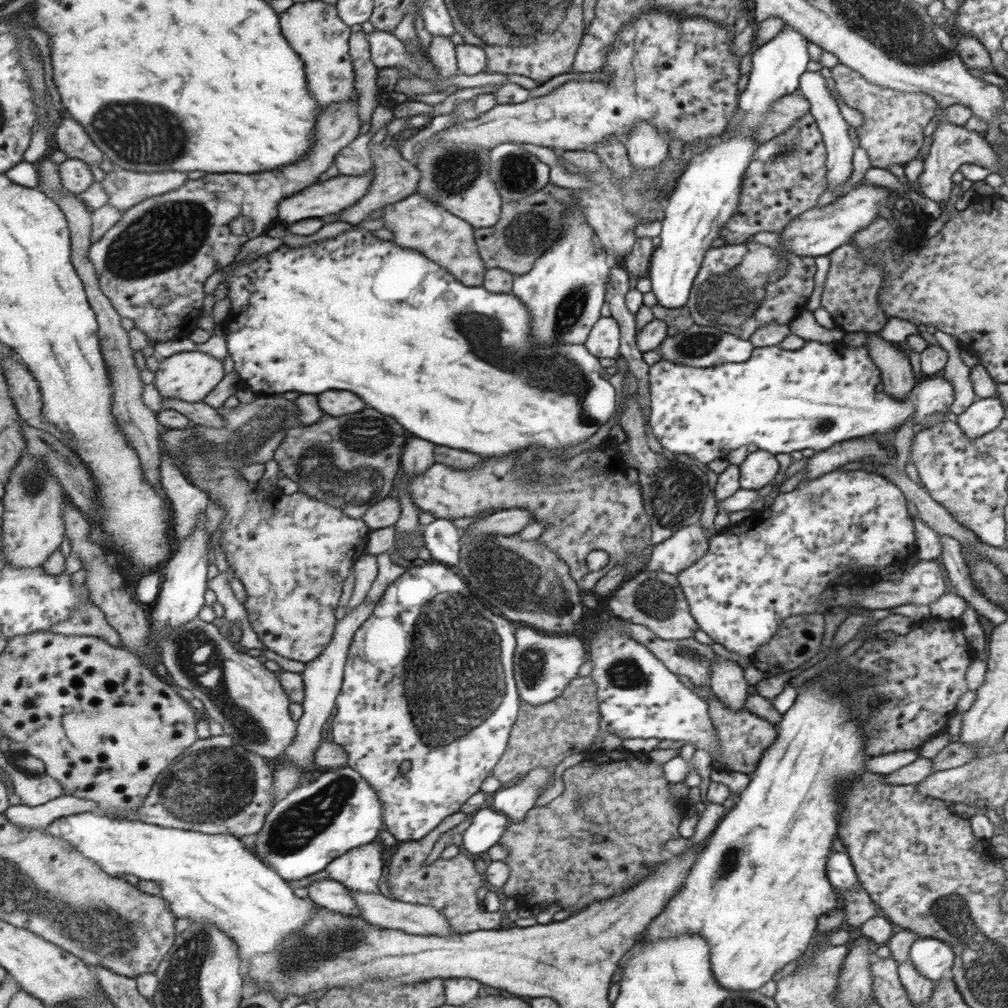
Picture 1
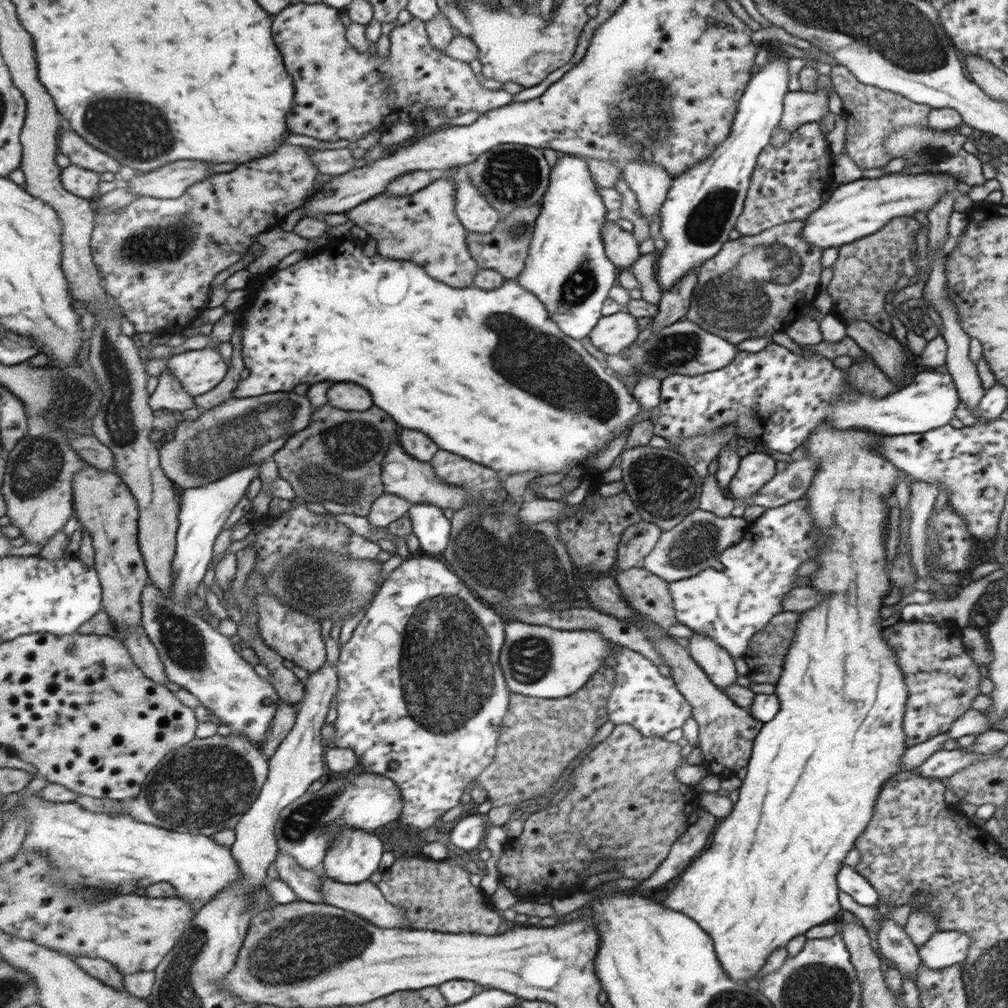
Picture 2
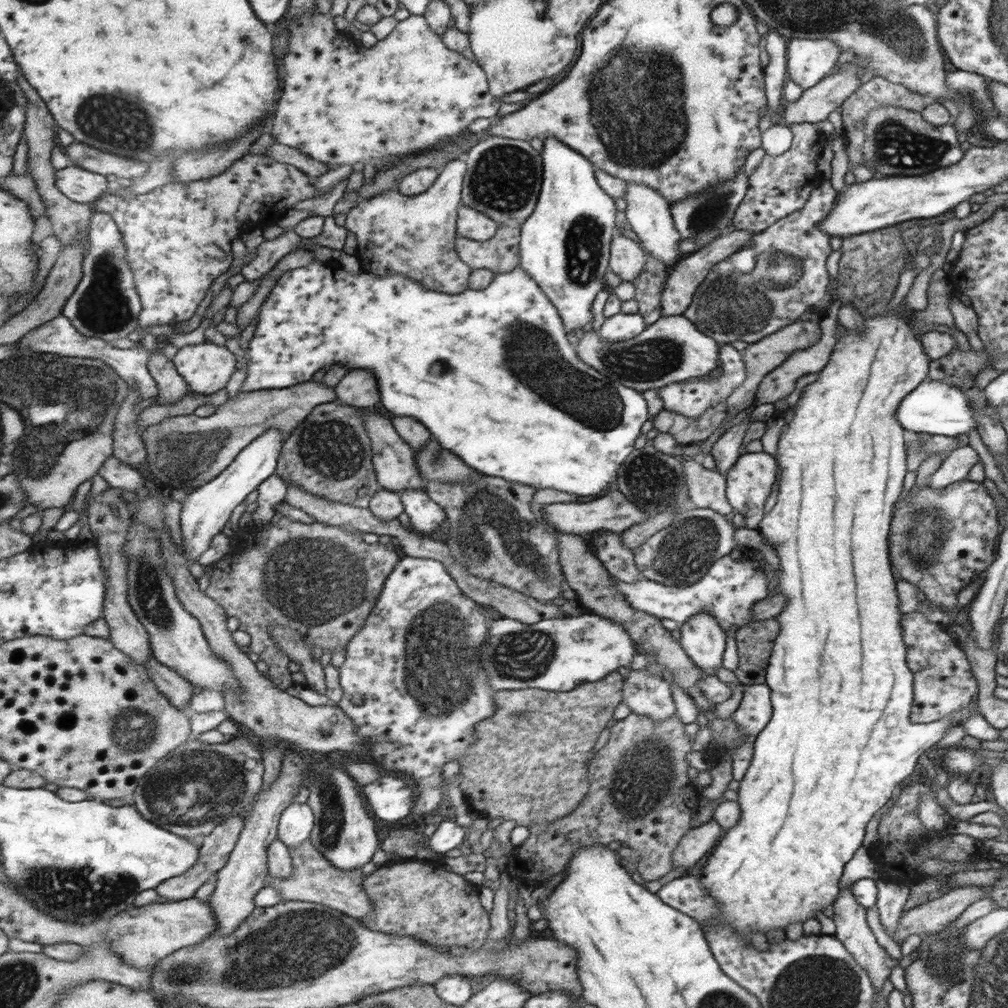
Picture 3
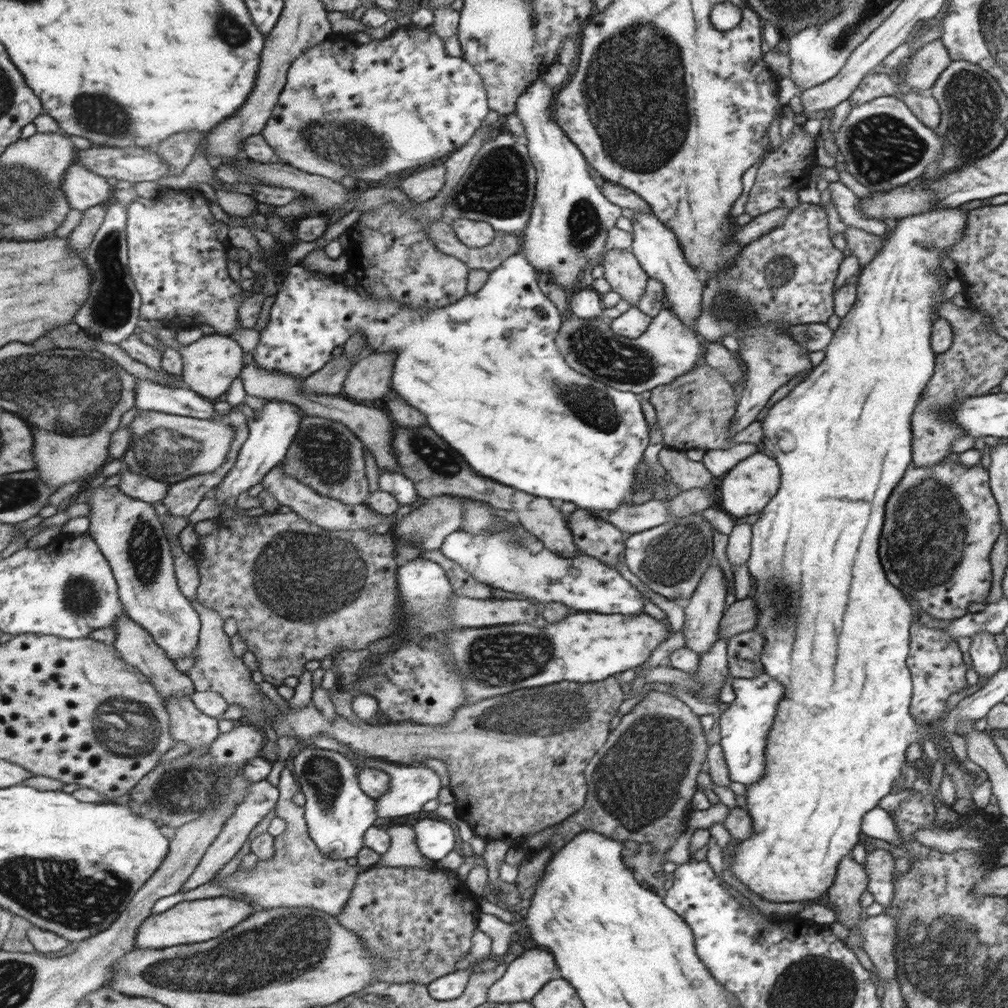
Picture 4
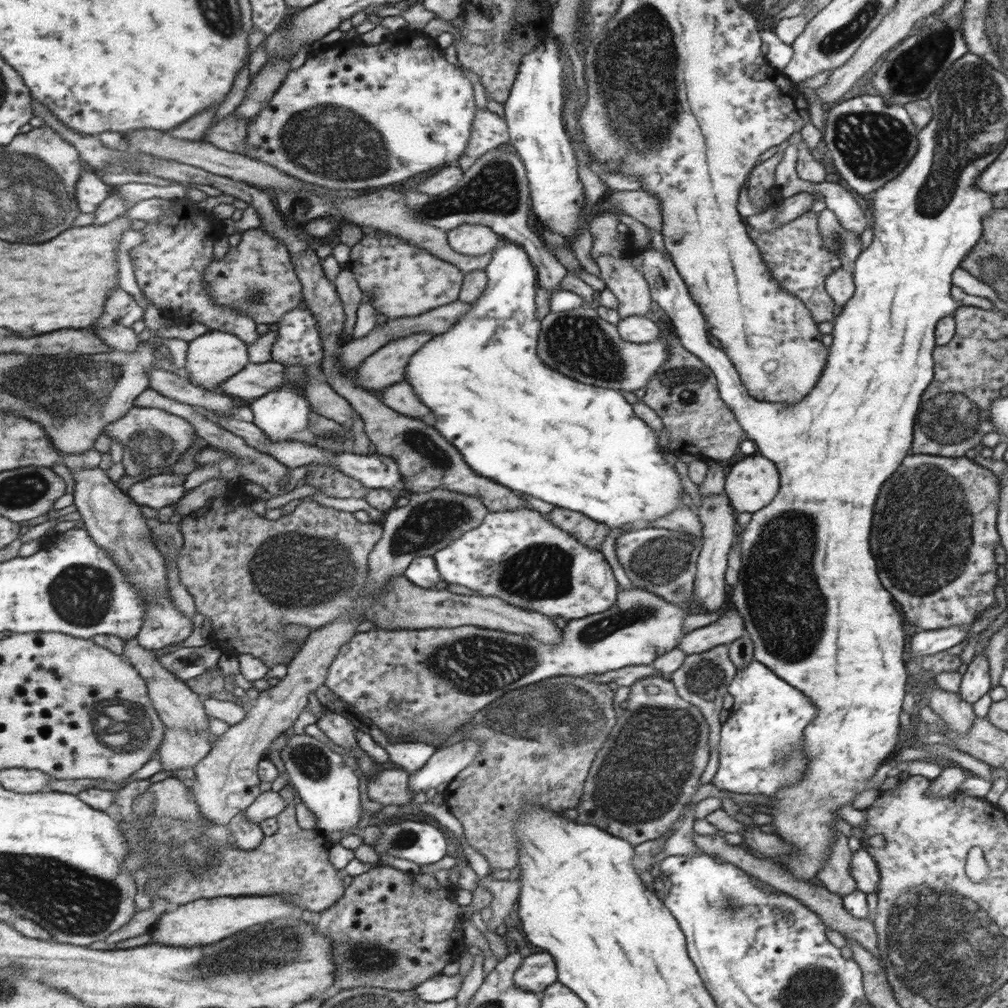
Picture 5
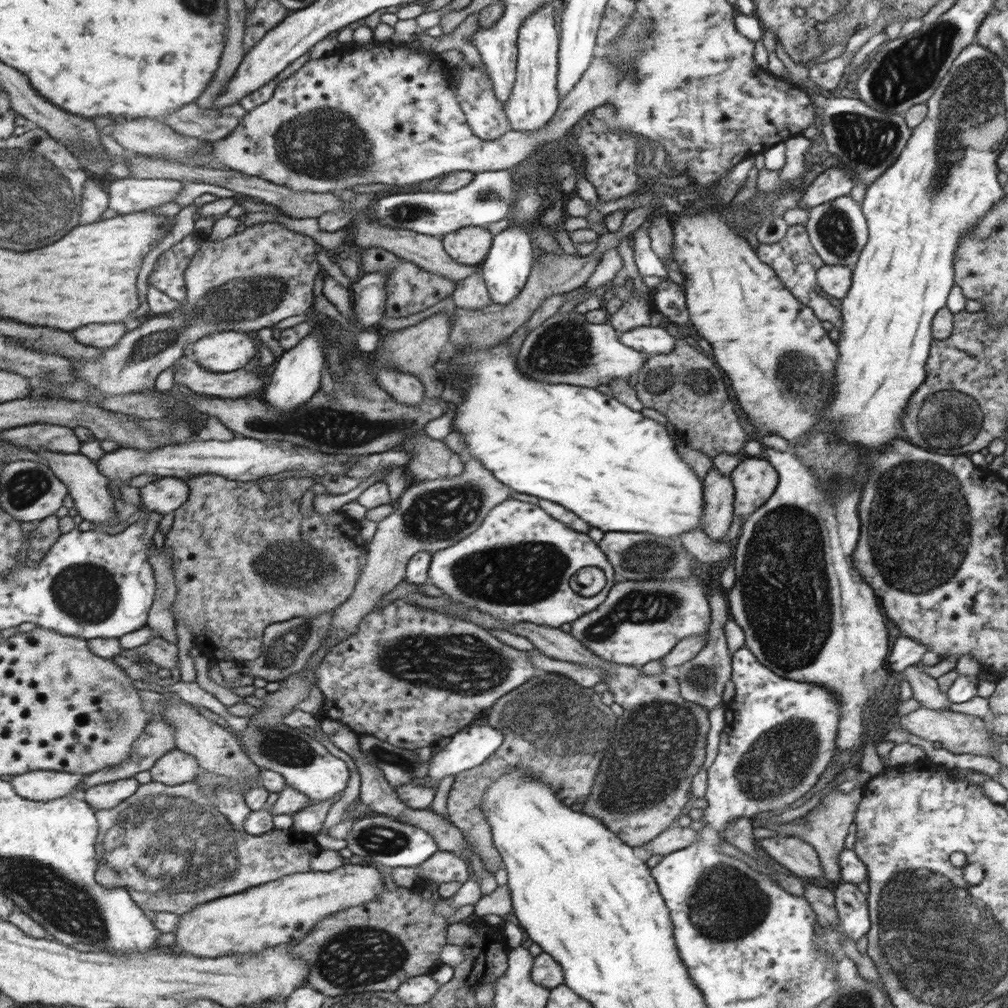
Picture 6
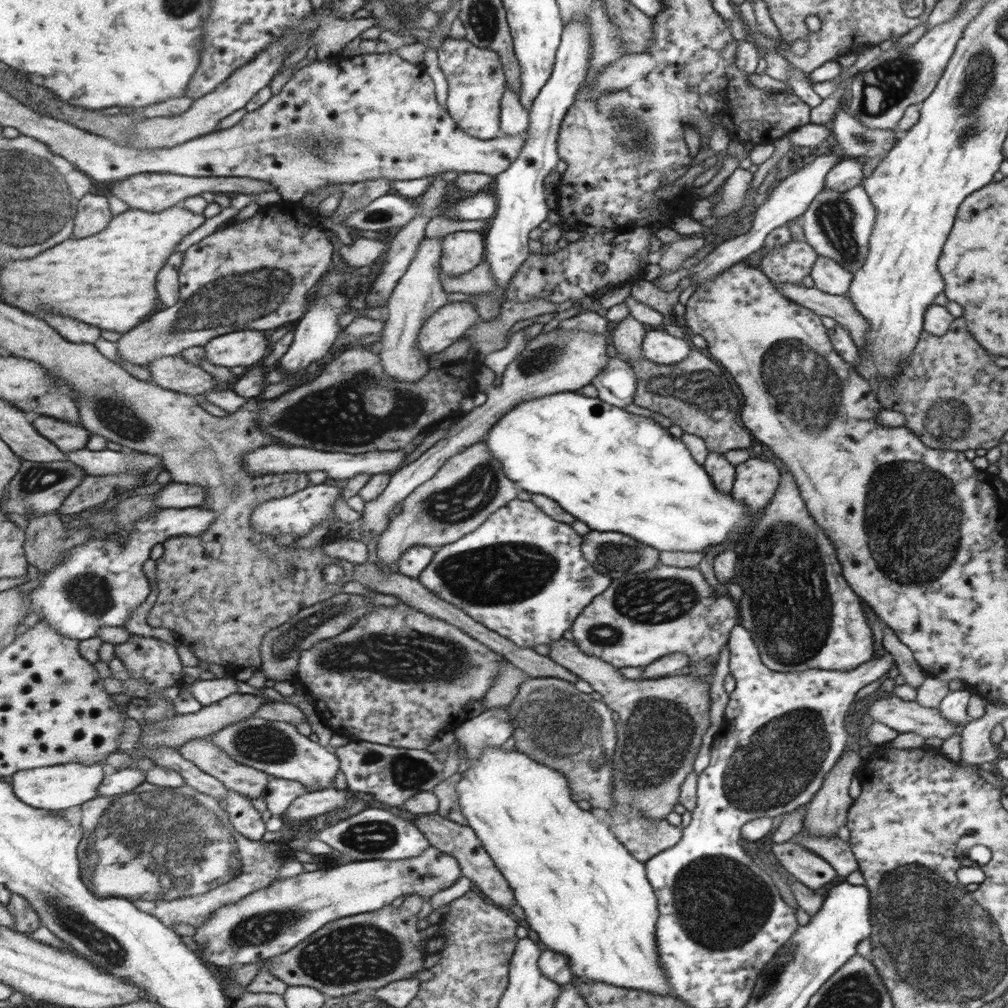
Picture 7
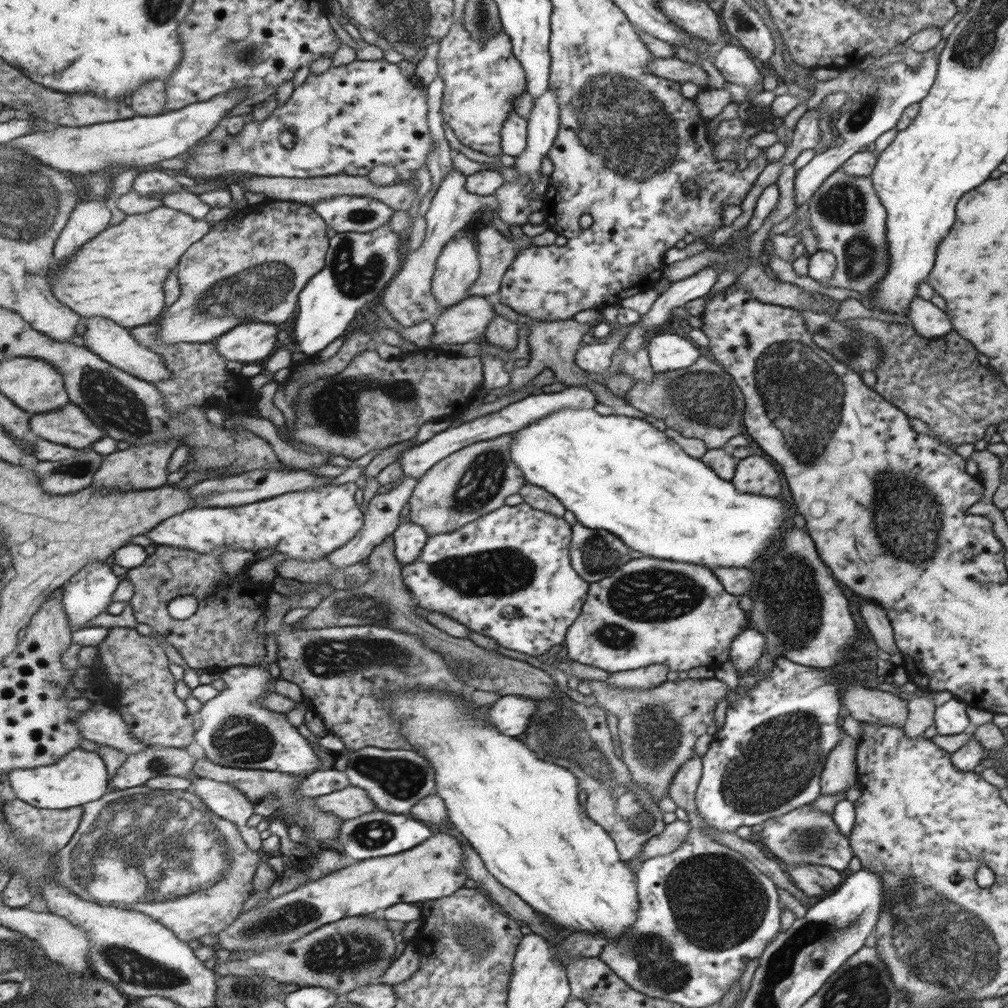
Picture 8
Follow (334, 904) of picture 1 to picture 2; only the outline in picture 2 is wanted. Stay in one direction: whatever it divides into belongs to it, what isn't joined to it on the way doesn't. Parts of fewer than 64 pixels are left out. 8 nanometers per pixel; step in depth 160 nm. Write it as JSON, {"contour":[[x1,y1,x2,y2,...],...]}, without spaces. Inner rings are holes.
{"contour":[[281,851,275,862,278,876,297,894,299,901,323,904,323,885,317,870,300,867,292,854]]}

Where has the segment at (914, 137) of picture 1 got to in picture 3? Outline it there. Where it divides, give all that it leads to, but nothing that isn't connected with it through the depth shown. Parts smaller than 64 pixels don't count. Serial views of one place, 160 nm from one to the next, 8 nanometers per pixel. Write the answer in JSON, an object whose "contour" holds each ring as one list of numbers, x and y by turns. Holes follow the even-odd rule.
{"contour":[[873,76,867,82,860,84,855,92,852,92,840,104,839,111,844,129,844,149,848,158,848,166,854,167,856,165,863,165,863,154,861,146,865,142,865,135,863,135,863,124,865,115,875,107,894,106,901,107,913,112,920,112,925,106,925,98,916,92,907,90,903,85,889,82,886,78,880,76]]}

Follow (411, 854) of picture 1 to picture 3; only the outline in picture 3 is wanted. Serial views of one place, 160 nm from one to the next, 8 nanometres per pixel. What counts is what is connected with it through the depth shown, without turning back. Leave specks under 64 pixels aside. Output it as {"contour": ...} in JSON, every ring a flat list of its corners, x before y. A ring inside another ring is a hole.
{"contour":[[423,861,379,866,365,875,364,885,372,909,358,921,369,930,412,936,432,946,460,946,473,952,485,942,489,920,471,884,449,888,449,882,457,880,457,876]]}

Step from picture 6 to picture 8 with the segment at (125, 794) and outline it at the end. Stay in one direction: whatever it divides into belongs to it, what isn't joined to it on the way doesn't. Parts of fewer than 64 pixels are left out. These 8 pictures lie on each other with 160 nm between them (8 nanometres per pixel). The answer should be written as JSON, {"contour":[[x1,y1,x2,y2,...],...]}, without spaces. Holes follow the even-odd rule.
{"contour":[[151,745,151,748,128,756,126,761,117,769,116,775,109,785,123,790,133,786,143,786,148,780,158,776,180,776,188,778,194,772,198,761,185,748,163,747]]}

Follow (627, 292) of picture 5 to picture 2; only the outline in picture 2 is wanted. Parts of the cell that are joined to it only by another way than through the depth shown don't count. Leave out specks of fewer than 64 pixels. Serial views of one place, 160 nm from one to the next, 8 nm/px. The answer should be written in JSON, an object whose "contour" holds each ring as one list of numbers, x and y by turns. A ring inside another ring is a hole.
{"contour":[[614,219,605,222,601,228,601,236,605,242,608,257,613,265,619,268,629,268,640,255,637,251,638,242,629,231,623,231]]}

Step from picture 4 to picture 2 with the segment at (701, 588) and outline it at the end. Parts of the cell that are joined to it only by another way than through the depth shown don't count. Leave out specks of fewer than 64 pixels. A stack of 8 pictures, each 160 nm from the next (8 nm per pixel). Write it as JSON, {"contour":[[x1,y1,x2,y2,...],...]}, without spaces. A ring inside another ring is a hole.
{"contour":[[693,633,691,638,686,640,684,648,719,690,724,691,727,686,737,682,739,675,735,674,731,656,721,646,717,646,715,640]]}

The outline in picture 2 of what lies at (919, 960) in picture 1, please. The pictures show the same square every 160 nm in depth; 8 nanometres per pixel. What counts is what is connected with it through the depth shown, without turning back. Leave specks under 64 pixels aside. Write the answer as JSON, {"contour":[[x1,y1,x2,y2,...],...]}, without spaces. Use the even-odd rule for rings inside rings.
{"contour":[[958,930,935,931,931,938,918,946,920,962,931,969,960,963,967,957,970,938]]}

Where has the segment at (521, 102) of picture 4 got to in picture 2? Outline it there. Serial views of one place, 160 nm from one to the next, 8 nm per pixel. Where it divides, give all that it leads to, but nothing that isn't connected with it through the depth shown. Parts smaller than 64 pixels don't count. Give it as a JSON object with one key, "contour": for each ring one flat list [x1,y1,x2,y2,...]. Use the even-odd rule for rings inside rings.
{"contour":[[558,155,557,162,552,167,552,173,548,175,548,189,543,195,540,212,532,228,532,238,528,244,528,256,525,258,524,269,515,281,544,303,550,317,565,336,581,340,584,336,588,336,602,317,599,310,607,296,607,290,613,286,615,266,605,258,606,254,603,254,601,228,605,224,607,210,589,178,587,164,576,156]]}

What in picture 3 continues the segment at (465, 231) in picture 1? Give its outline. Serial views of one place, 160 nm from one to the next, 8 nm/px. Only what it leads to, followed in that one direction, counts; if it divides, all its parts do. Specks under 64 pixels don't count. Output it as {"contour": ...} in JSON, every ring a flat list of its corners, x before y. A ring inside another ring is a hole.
{"contour":[[462,158,451,160,438,169,433,184,419,195,409,197,398,194,394,189,367,201,359,201,348,212,344,226,356,236,355,256,359,260,360,270,375,274,379,278,401,275,420,282,426,290,435,290,443,294,459,294,468,289,468,278,473,269,463,262,455,251,456,214,459,212,465,170]]}

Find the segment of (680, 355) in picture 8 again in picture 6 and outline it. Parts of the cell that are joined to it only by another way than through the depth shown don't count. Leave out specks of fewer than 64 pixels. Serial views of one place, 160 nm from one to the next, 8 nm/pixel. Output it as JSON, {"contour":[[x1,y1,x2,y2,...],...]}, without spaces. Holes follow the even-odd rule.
{"contour":[[638,326,627,332,619,333,619,339,625,346,647,355,672,352,674,342,676,342,666,329,650,326]]}

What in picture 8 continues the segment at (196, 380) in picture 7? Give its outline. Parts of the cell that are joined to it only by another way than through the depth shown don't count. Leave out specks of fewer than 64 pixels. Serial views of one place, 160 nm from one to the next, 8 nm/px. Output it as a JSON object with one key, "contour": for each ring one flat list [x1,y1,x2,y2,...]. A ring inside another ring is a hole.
{"contour":[[82,318,82,322,86,326,82,334,84,346,89,347,89,350,98,354,109,364,150,383,166,381,171,378,172,372,167,368,162,356,139,343,131,334,130,329,121,326,114,320,109,320,109,318]]}

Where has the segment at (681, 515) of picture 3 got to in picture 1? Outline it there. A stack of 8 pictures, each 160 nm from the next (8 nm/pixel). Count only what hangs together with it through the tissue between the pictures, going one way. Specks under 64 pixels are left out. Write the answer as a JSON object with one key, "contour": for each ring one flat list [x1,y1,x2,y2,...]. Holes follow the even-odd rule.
{"contour":[[698,522,684,526,663,542,652,546,645,570,678,575,704,556,711,537,705,535]]}

